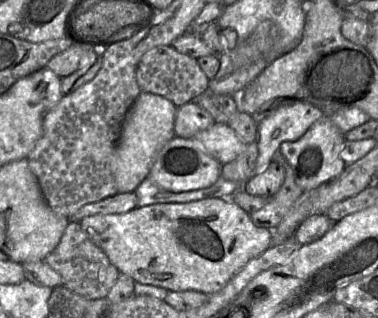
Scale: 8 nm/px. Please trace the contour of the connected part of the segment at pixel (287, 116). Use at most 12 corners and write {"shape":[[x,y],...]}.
{"shape":[[309,103],[283,105],[257,119],[263,172],[281,143],[300,139],[323,112]]}

